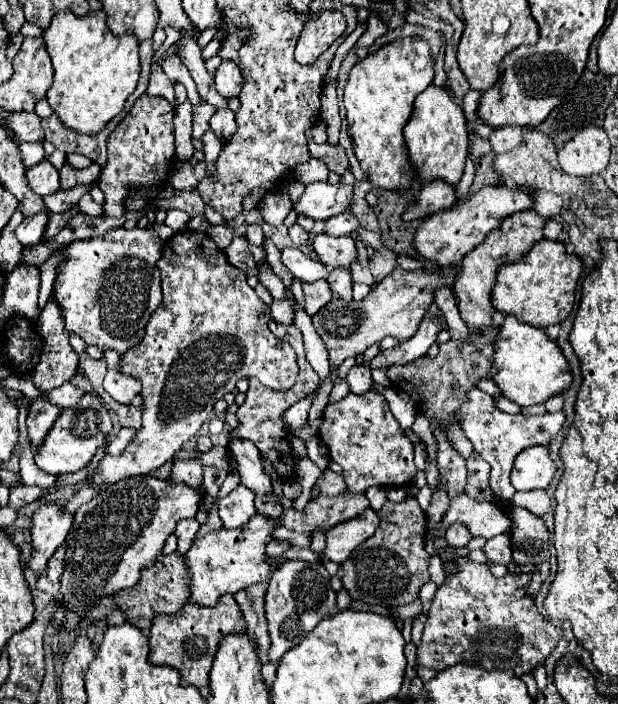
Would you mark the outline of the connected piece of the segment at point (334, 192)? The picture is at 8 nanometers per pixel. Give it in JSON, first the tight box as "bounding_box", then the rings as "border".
{"bounding_box":[294,182,354,220],"border":[[[328,182],[308,184],[304,196],[294,204],[298,214],[310,216],[312,220],[326,220],[330,216],[348,212],[352,208],[354,190],[348,184],[332,186]]]}

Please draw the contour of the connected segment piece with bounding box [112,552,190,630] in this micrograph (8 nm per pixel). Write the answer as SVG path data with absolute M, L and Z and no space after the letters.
M180 552L172 554L160 554L150 568L142 568L142 576L134 588L126 588L124 592L118 592L112 596L118 610L124 612L126 622L140 630L148 630L152 626L152 618L156 614L174 614L178 612L190 598L190 576L186 568L186 560Z

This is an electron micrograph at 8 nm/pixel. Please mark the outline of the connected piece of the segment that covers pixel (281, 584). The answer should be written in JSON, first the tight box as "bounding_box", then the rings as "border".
{"bounding_box":[264,560,338,662],"border":[[[286,560],[270,578],[266,598],[264,598],[264,610],[268,620],[268,634],[272,640],[272,646],[268,650],[270,662],[278,662],[282,654],[290,648],[294,648],[308,632],[314,630],[314,626],[338,612],[336,606],[336,592],[330,588],[330,574],[324,566],[302,562],[302,560]]]}

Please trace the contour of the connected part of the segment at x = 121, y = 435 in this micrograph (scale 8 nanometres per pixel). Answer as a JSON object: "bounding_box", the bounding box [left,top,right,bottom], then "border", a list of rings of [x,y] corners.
{"bounding_box":[108,428,136,454],"border":[[[122,428],[120,432],[118,432],[118,436],[108,444],[108,452],[110,454],[120,454],[122,450],[126,450],[126,446],[130,444],[130,440],[136,436],[136,428]]]}

